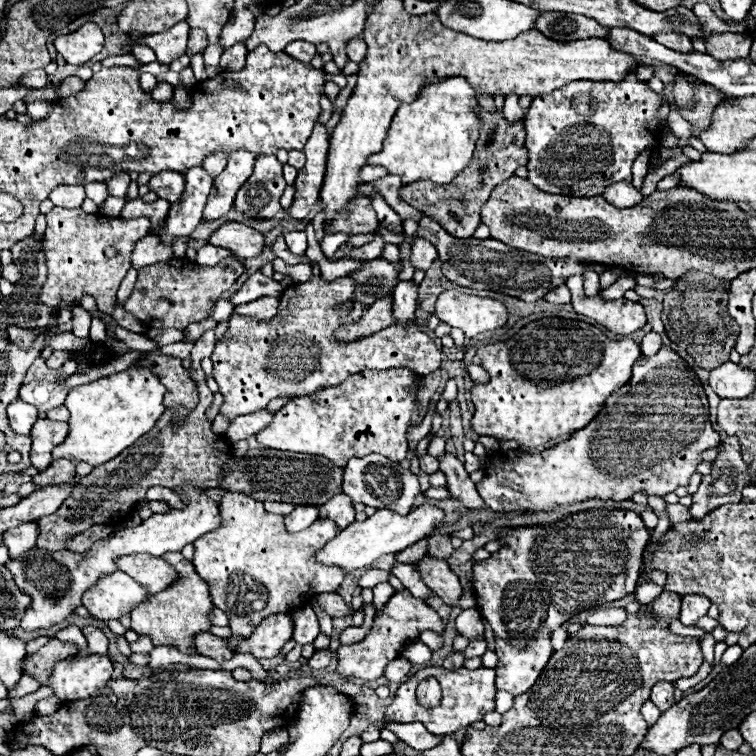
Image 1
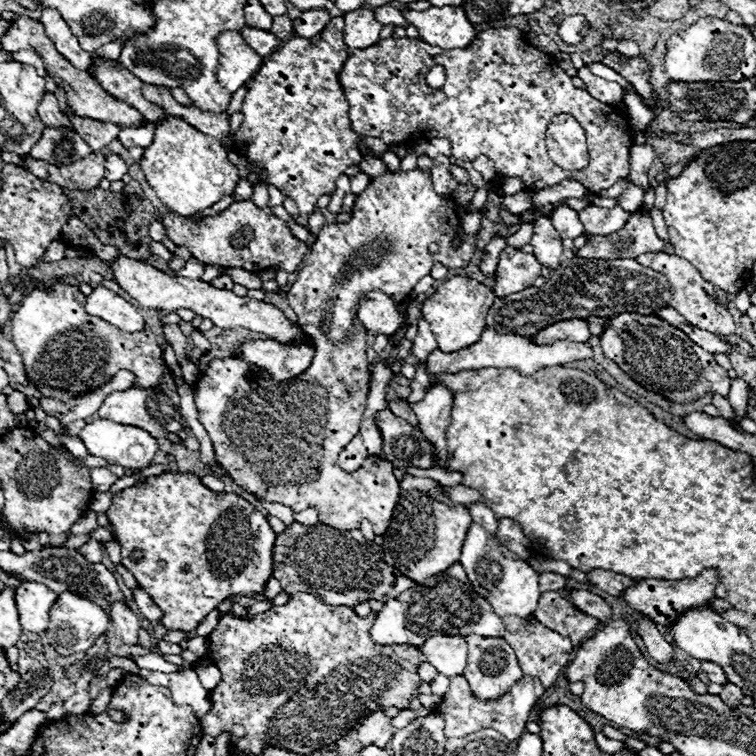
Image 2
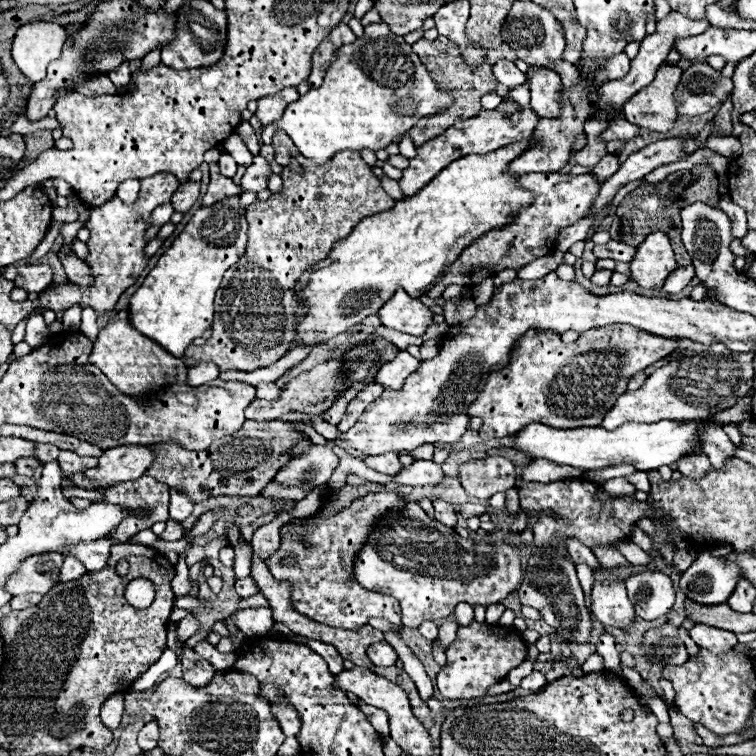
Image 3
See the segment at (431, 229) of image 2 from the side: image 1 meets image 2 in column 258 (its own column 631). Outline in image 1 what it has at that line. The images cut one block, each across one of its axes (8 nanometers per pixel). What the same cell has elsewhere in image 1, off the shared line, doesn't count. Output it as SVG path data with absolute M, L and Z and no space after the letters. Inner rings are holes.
M662 346L662 348L658 350L656 356L652 356L652 358L640 358L640 360L634 364L634 368L632 368L632 378L628 380L628 384L622 386L620 390L614 390L614 392L608 396L604 408L596 414L596 418L594 418L588 426L584 426L582 430L574 432L570 440L560 442L560 444L556 444L556 446L552 446L552 448L548 448L548 450L544 450L544 452L536 452L536 454L528 454L528 452L522 452L522 450L508 450L508 452L496 450L496 452L492 452L492 454L488 456L488 460L486 460L484 480L480 480L480 482L476 484L476 488L478 488L480 496L482 496L482 500L486 502L486 506L490 506L492 510L502 512L502 514L506 514L506 512L530 512L530 514L552 512L552 510L556 510L556 508L562 506L562 504L584 502L584 500L590 500L590 498L622 502L622 500L630 500L630 498L632 498L634 494L638 494L638 492L642 492L642 494L646 494L646 496L666 496L666 494L670 494L670 492L676 492L678 486L690 486L690 478L692 478L692 474L698 472L698 464L702 462L702 452L706 452L706 450L710 450L710 448L716 448L716 446L720 444L720 436L718 436L718 432L712 430L710 420L708 420L708 400L706 400L706 396L702 396L702 394L704 394L704 388L702 388L700 380L696 378L694 370L692 370L674 350L670 350L668 346Z

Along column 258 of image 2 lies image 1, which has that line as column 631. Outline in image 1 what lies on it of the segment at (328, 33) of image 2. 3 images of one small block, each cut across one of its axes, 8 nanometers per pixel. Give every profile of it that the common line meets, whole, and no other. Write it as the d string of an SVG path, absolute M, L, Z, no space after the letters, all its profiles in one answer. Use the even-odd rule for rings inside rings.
M636 70L628 72L628 78L624 78L624 82L570 82L568 86L562 86L560 90L552 92L550 96L546 94L544 98L534 98L526 116L524 116L524 130L526 130L526 150L528 150L528 180L548 192L548 194L562 194L562 196L574 196L574 198L592 198L592 196L602 196L608 186L616 184L616 182L630 182L630 168L632 168L632 162L646 150L652 150L656 152L660 148L660 136L662 136L662 128L660 128L660 122L658 122L658 110L662 108L662 96L656 94L654 90L648 88L648 82L642 82L638 80L636 76Z

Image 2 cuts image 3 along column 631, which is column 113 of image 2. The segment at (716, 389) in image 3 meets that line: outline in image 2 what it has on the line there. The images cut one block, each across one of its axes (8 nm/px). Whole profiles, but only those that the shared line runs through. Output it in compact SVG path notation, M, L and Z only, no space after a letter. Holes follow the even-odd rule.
M166 386L154 388L154 390L138 390L138 388L128 388L122 392L112 392L106 396L104 404L100 406L100 410L94 414L94 418L106 418L118 424L130 424L130 426L138 426L142 430L146 430L150 436L154 436L156 440L160 438L168 438L168 434L178 434L180 430L186 430L184 420L180 416L180 408L178 408L178 394L168 390Z

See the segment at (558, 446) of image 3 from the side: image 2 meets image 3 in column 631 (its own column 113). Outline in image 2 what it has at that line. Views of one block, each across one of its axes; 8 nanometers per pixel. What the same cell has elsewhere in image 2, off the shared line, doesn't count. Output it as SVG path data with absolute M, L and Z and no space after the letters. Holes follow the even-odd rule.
M94 420L94 422L86 424L80 430L78 436L80 436L80 440L86 446L86 450L92 456L100 456L108 464L118 464L118 466L124 466L124 468L144 468L144 466L150 466L150 462L152 462L152 458L154 458L154 454L158 450L156 438L152 438L146 430L136 428L136 426L114 424L110 420Z

